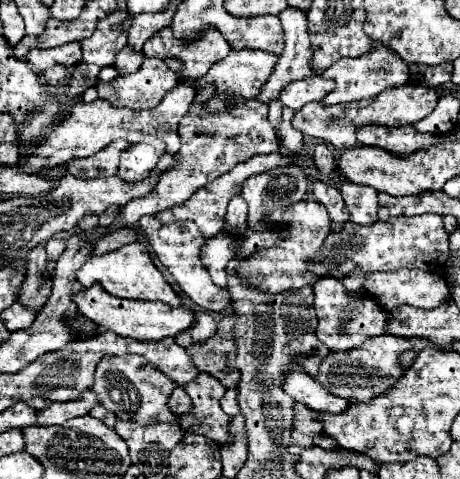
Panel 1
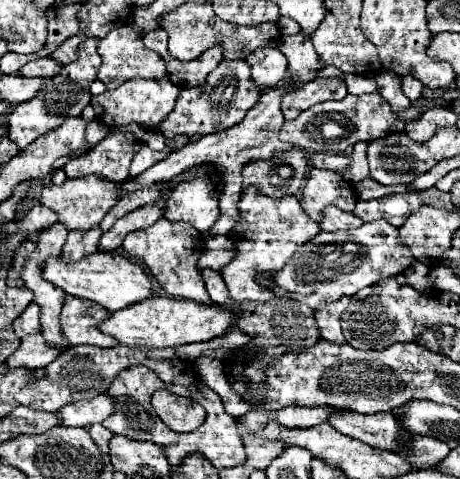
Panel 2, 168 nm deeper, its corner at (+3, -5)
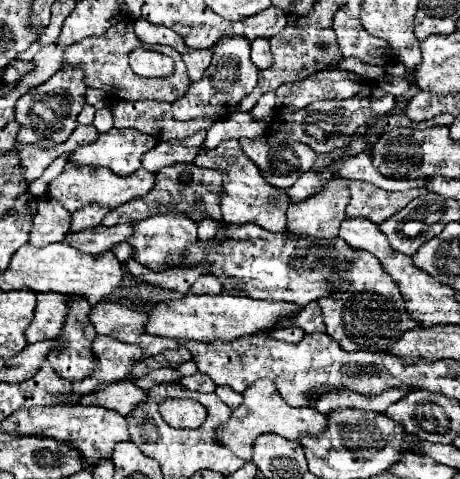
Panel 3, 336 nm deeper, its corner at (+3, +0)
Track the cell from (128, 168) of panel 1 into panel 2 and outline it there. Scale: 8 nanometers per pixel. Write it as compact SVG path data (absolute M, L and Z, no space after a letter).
M143 143L143 147L135 153L135 157L133 157L133 161L131 161L129 175L131 175L131 177L137 177L137 175L143 173L145 169L149 169L149 167L155 165L157 161L161 161L169 151L171 151L171 149L165 149L163 153L157 153L157 151L153 151L149 145Z

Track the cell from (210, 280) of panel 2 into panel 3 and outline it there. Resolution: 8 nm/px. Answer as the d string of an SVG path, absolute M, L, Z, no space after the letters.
M211 274L199 276L199 280L195 284L191 284L191 288L189 288L189 294L197 294L197 296L199 294L221 294L221 292L223 292L221 282Z

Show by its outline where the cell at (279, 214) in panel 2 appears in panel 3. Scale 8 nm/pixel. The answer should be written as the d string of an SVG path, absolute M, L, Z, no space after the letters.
M225 140L213 150L199 150L193 164L201 168L213 168L213 170L219 168L223 176L223 190L225 190L225 196L221 200L225 224L253 222L269 232L285 232L285 210L289 206L289 198L285 196L285 190L267 184L259 168L241 152L239 140Z

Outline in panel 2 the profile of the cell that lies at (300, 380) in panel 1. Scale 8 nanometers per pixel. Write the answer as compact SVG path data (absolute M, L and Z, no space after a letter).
M333 409L329 415L329 425L377 449L393 451L401 445L399 443L401 437L397 435L397 421L393 413L381 411L373 415L361 415L361 413L353 413L351 409Z

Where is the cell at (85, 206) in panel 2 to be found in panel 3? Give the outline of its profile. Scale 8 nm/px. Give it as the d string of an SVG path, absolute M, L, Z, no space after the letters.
M67 164L63 174L57 176L49 184L47 190L69 212L75 212L75 210L79 210L79 208L83 208L87 204L101 204L101 206L107 206L107 208L117 208L121 204L127 204L129 200L137 200L137 198L149 194L153 190L155 176L157 174L147 172L145 168L139 168L137 172L133 172L133 176L121 178L121 176L109 172L109 168L103 168L103 166L93 168L93 166L73 166L73 164Z

